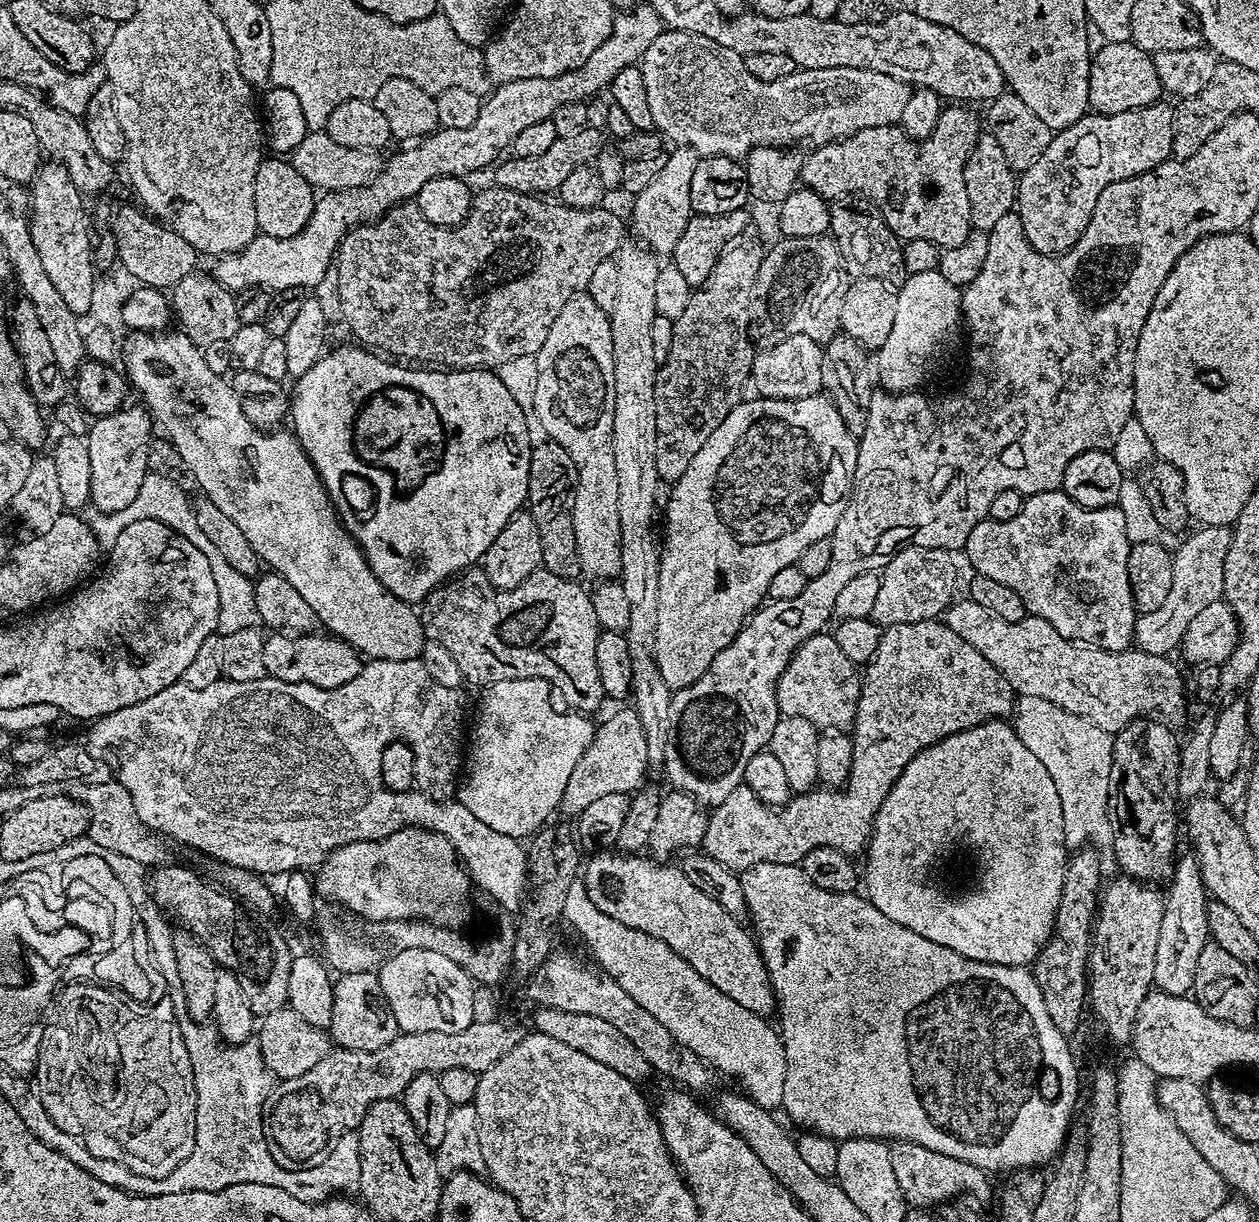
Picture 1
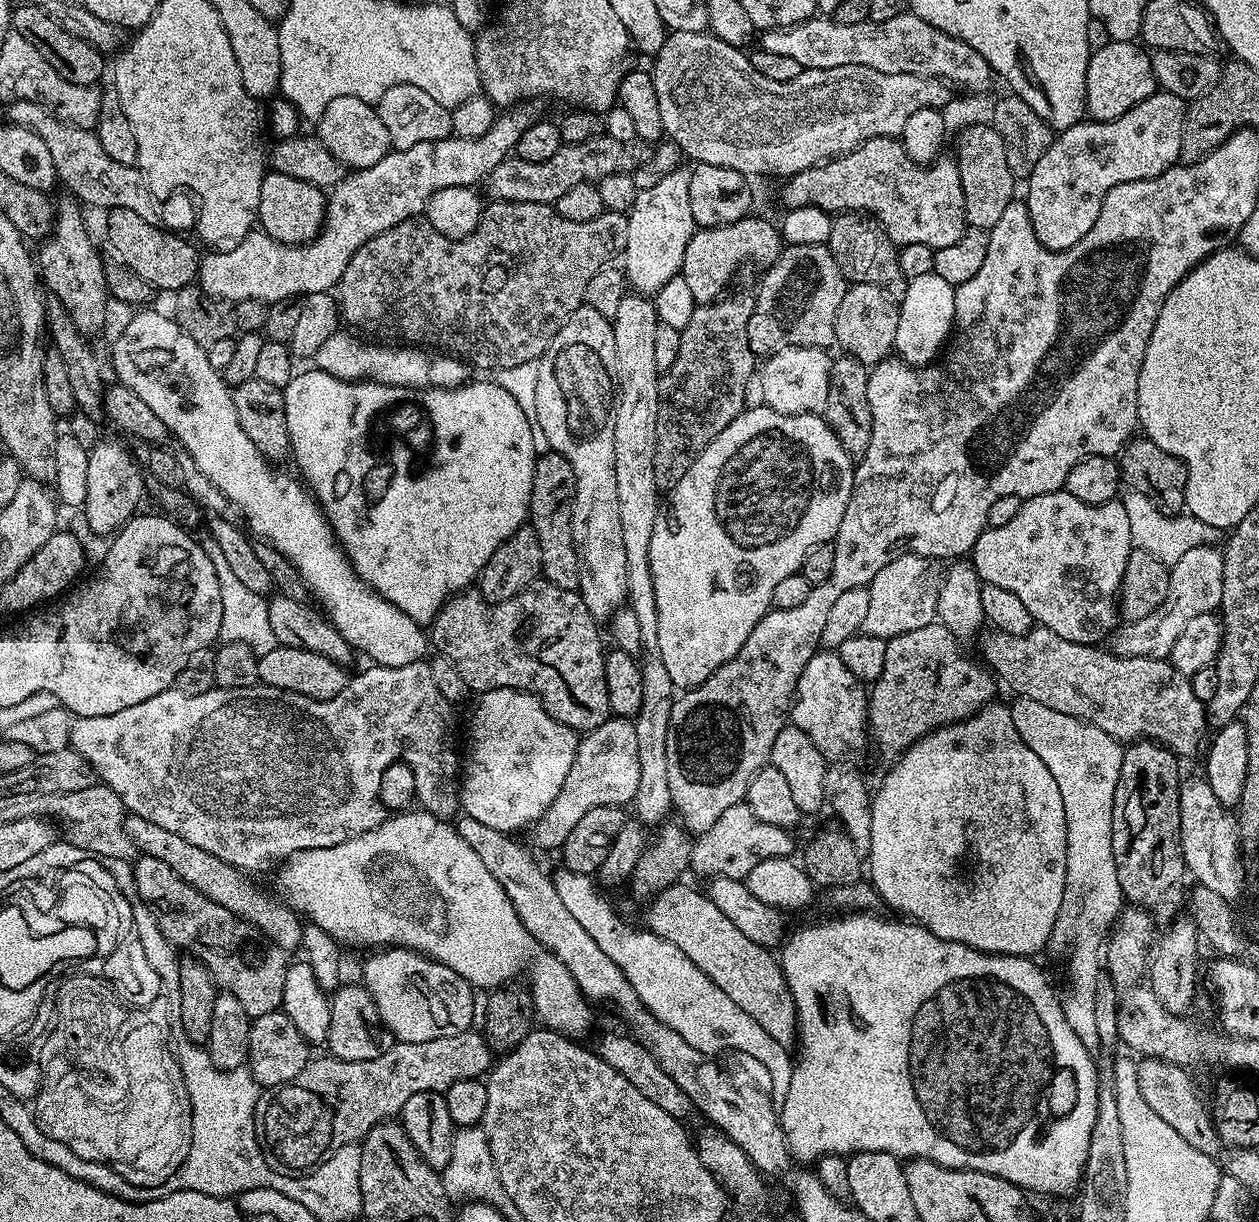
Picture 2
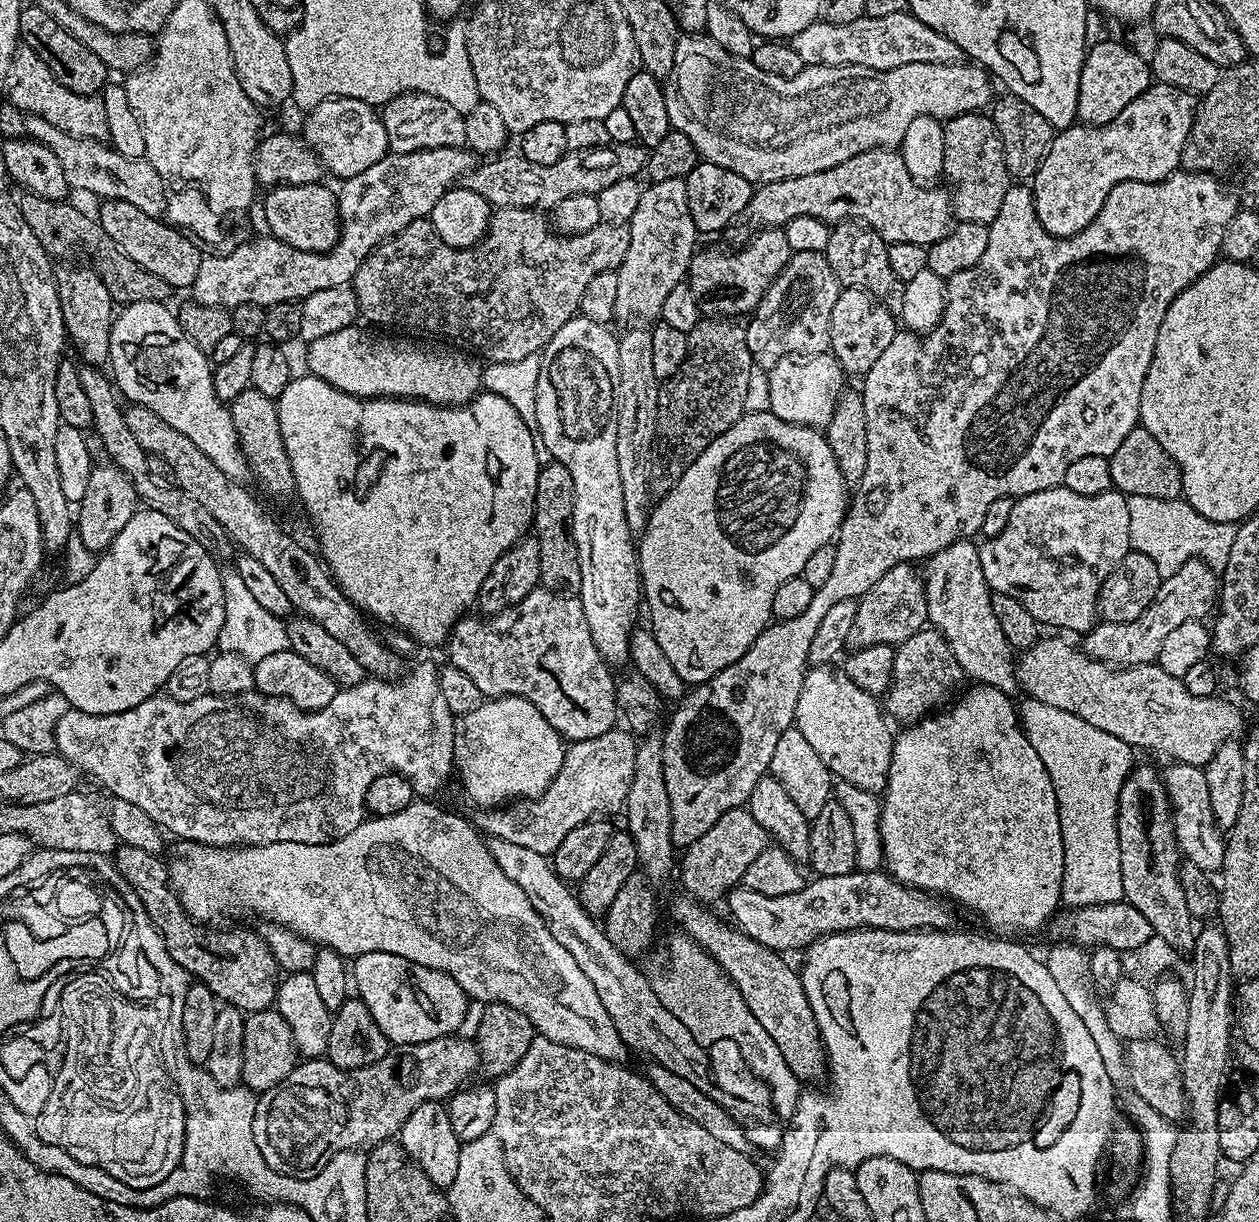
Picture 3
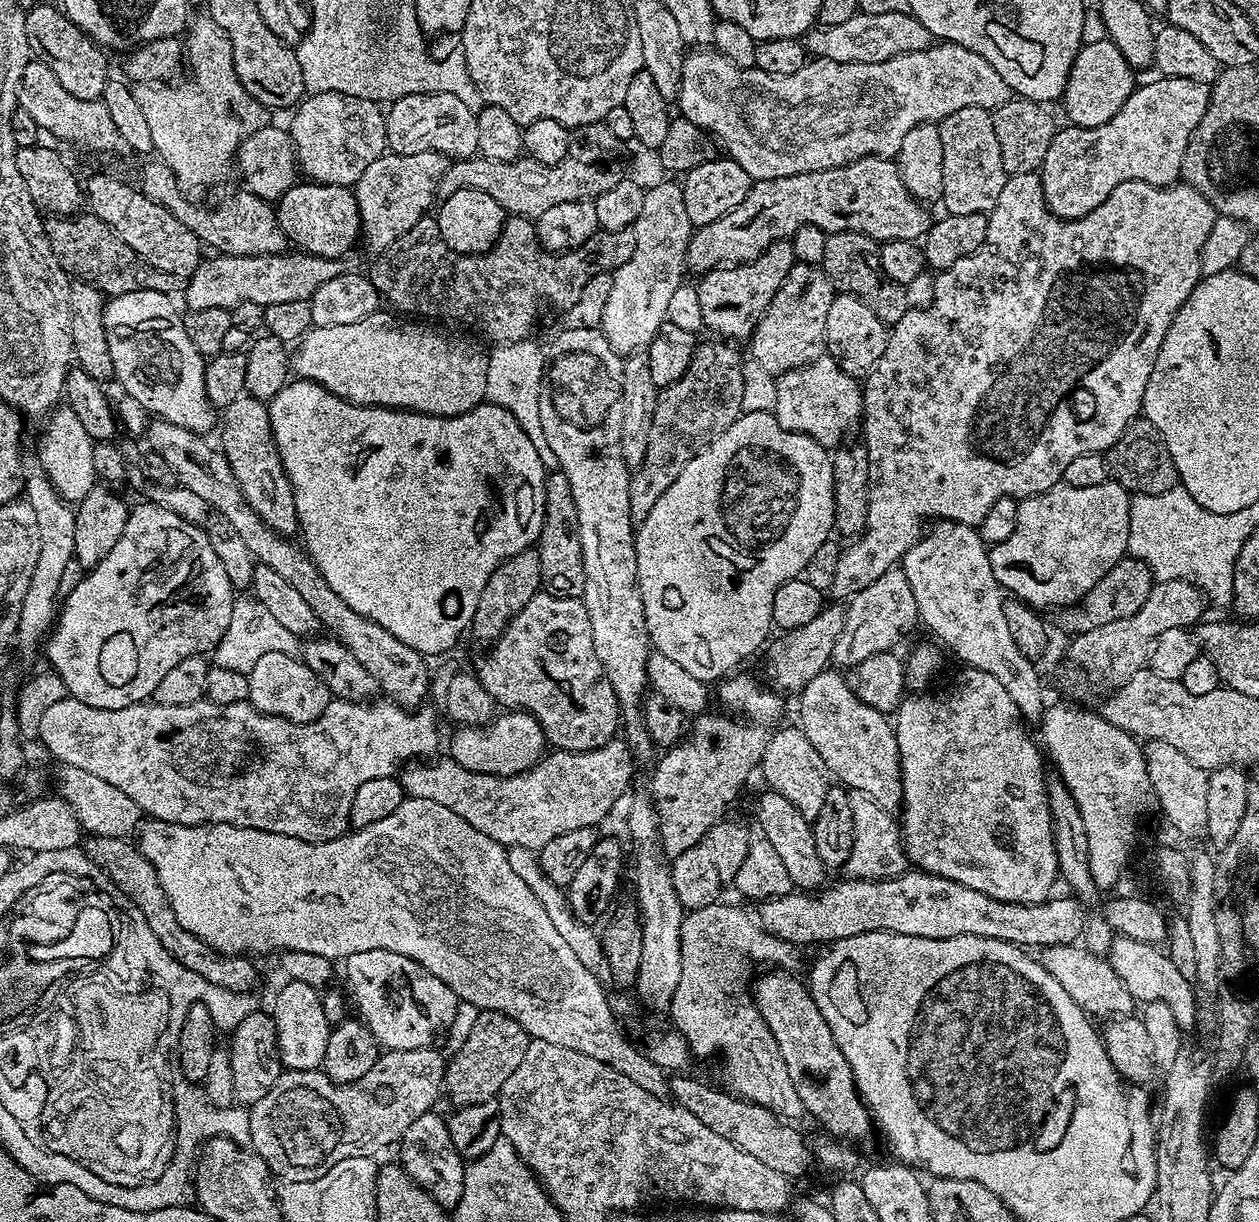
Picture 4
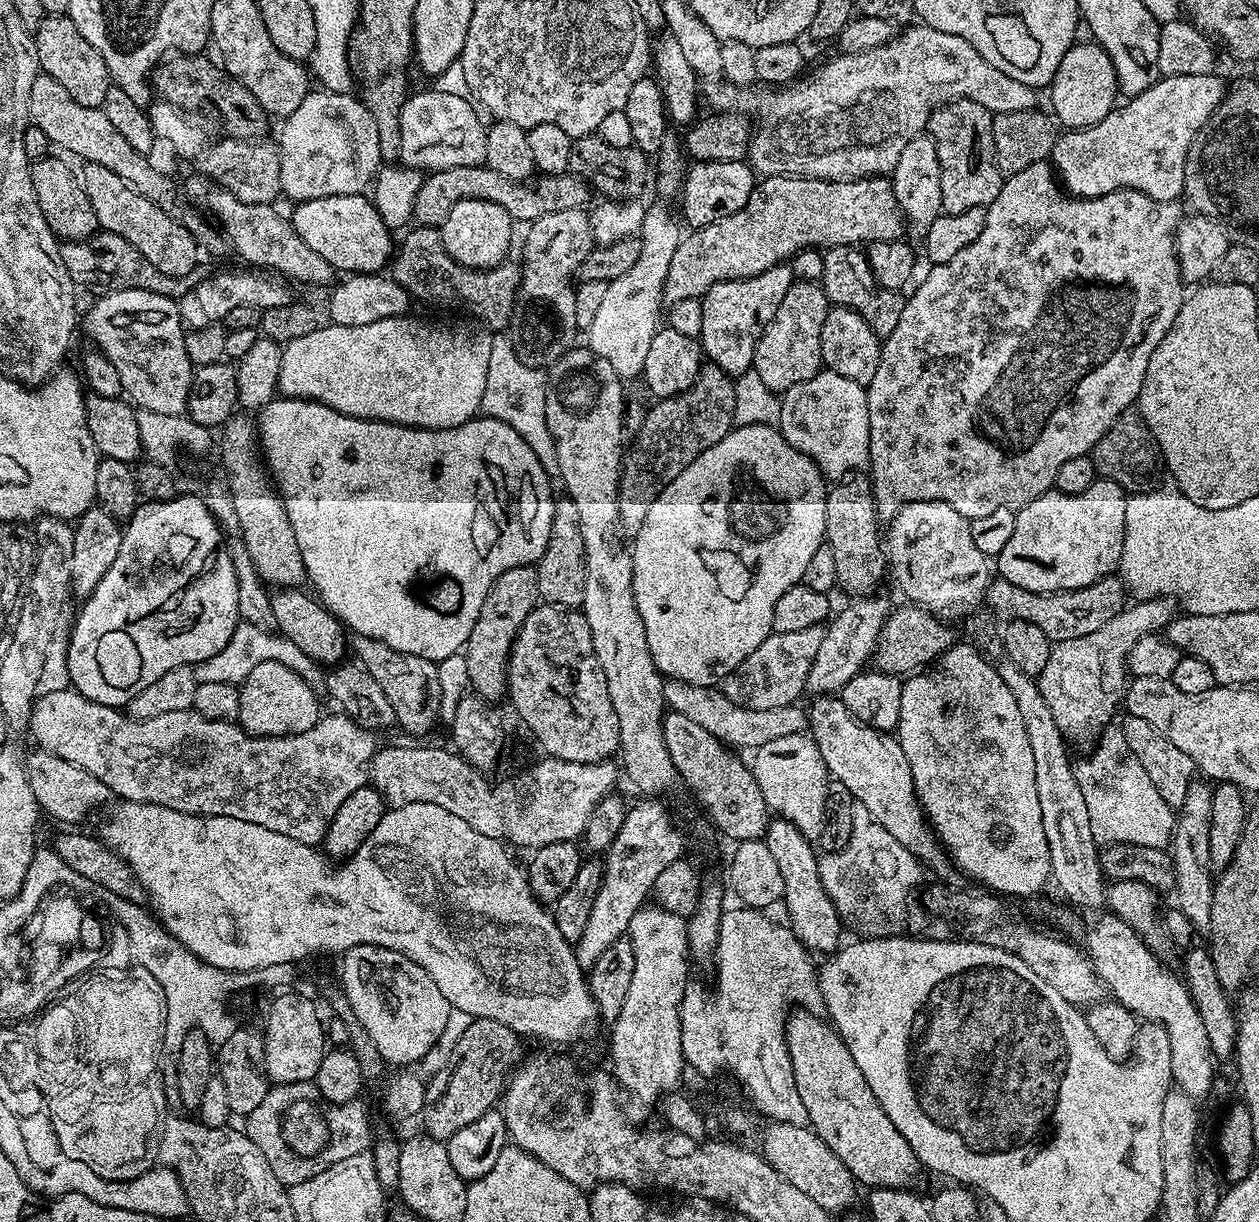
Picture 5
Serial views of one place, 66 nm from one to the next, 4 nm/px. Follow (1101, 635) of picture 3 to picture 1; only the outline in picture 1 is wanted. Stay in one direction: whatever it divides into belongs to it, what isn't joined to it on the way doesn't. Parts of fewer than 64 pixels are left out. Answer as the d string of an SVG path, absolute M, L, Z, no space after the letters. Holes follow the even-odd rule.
M1200 526L1197 532L1181 546L1175 549L1172 557L1172 581L1170 594L1166 594L1166 602L1158 606L1158 610L1141 612L1136 618L1135 647L1146 654L1168 656L1180 647L1180 640L1186 634L1186 626L1210 602L1223 597L1223 560L1230 549L1232 538L1231 527L1209 528Z

